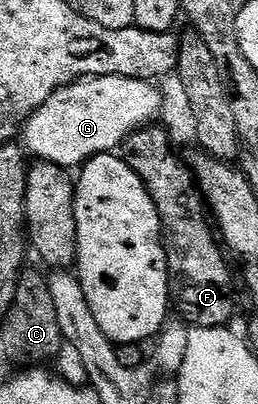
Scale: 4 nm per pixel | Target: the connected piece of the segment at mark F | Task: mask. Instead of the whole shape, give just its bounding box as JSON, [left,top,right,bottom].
[120,125,236,327]

